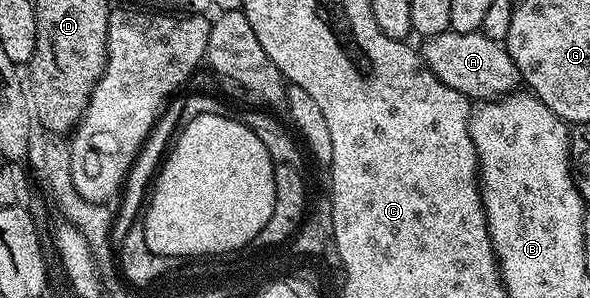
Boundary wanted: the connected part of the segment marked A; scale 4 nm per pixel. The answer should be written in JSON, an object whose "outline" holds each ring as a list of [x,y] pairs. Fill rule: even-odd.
{"outline":[[[453,33],[434,35],[423,42],[422,56],[424,62],[442,79],[448,87],[464,94],[469,99],[483,103],[509,93],[517,92],[522,78],[514,59],[510,59],[507,49],[498,41],[492,41],[479,33]]]}

